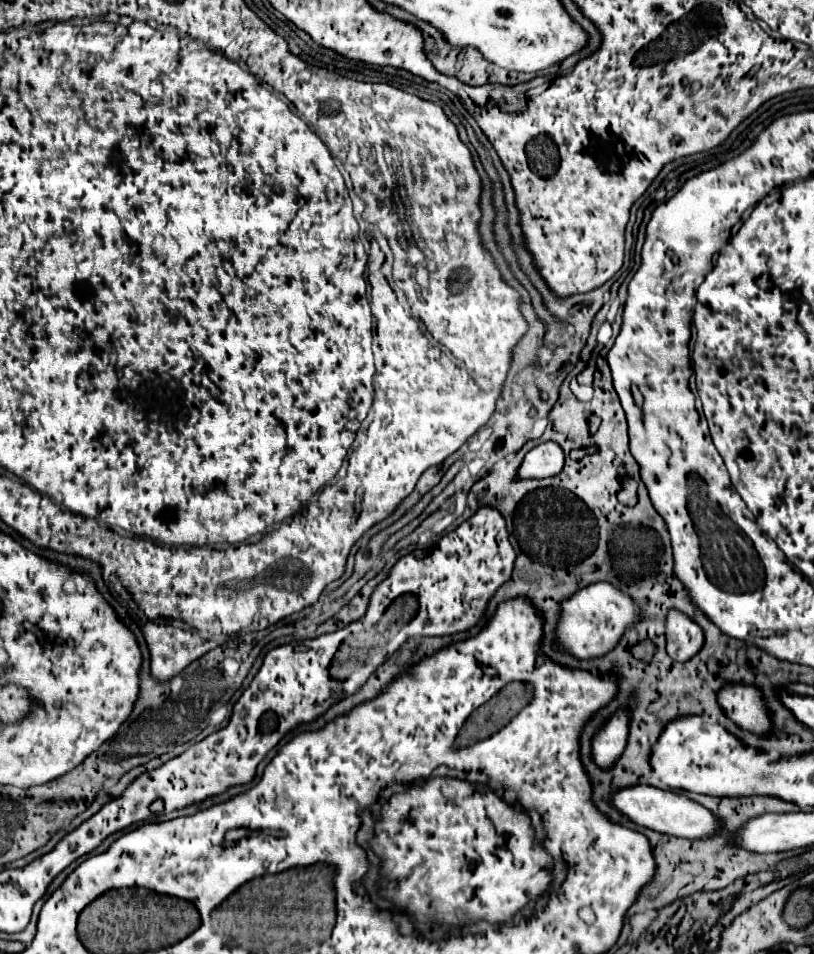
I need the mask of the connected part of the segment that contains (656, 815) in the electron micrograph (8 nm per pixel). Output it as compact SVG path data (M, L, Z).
M628 786L620 788L616 794L610 796L610 804L622 812L630 822L650 828L660 834L670 834L670 836L682 836L682 838L702 838L702 836L712 836L720 822L716 816L712 816L704 806L692 802L690 798L682 794L674 794L668 790L660 790L654 786Z

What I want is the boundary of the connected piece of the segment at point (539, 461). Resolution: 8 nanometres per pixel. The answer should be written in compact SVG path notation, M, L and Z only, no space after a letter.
M544 442L526 454L518 470L518 476L520 478L546 478L546 476L558 474L562 466L564 466L562 448L556 442Z

